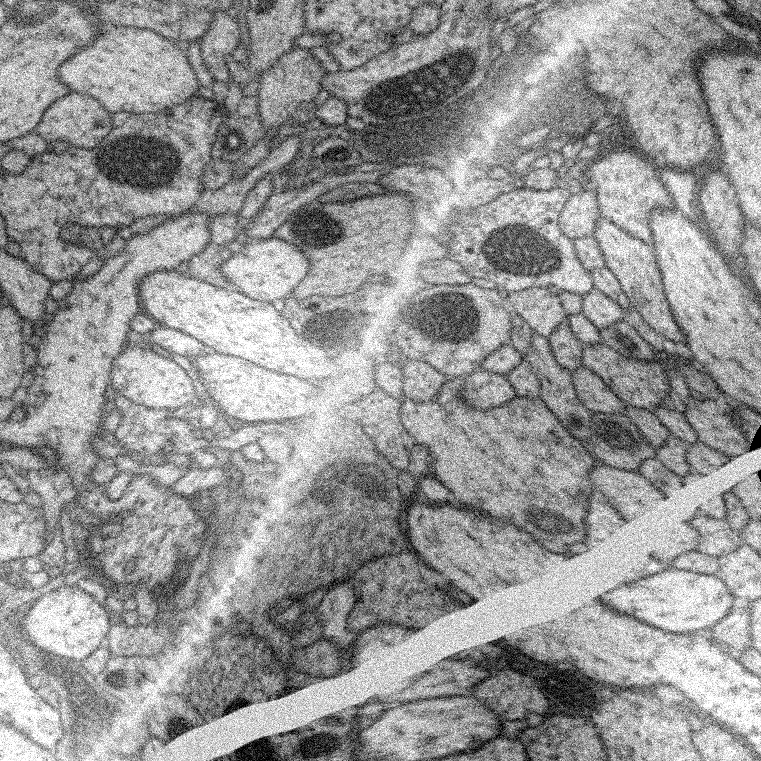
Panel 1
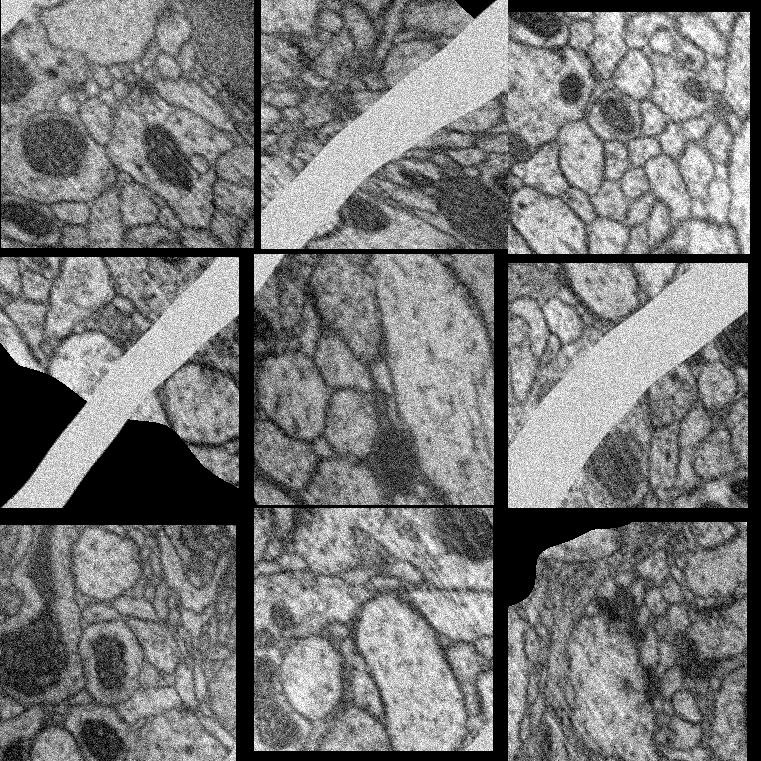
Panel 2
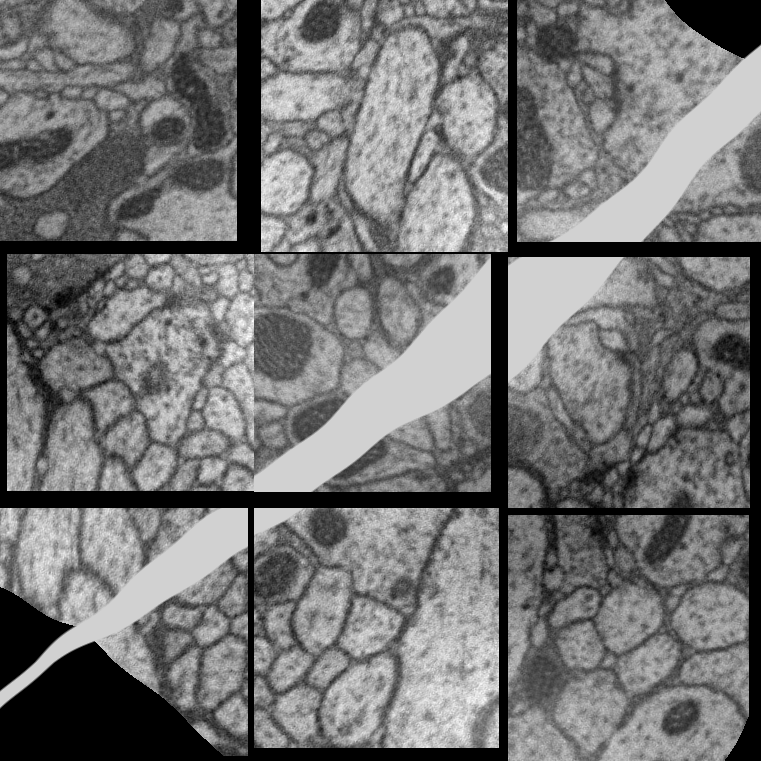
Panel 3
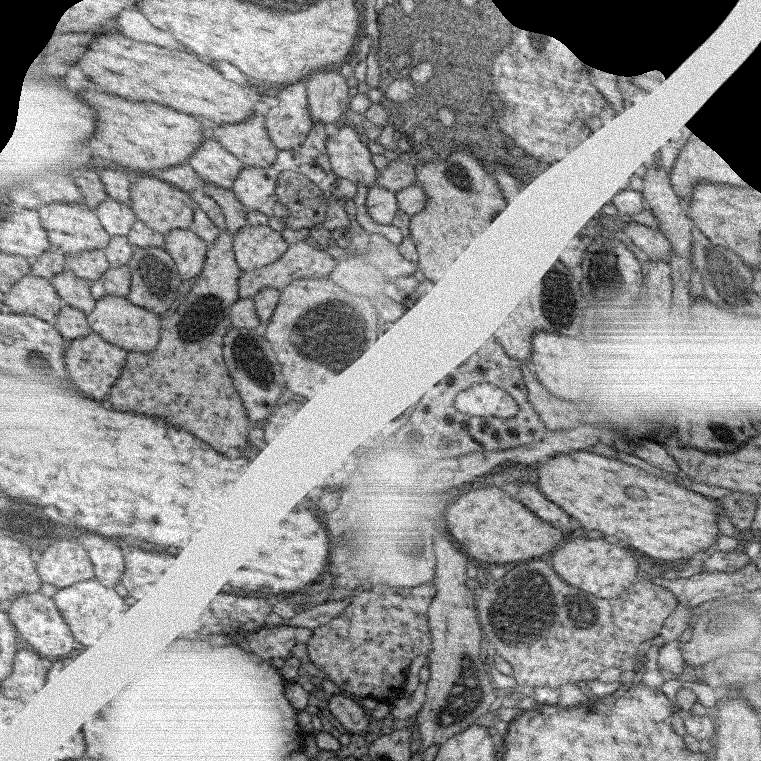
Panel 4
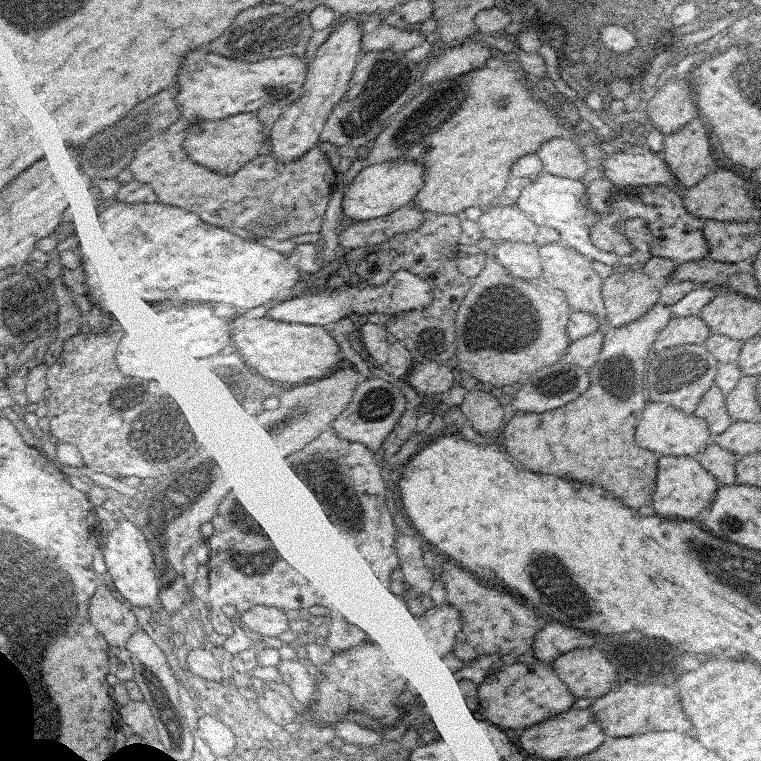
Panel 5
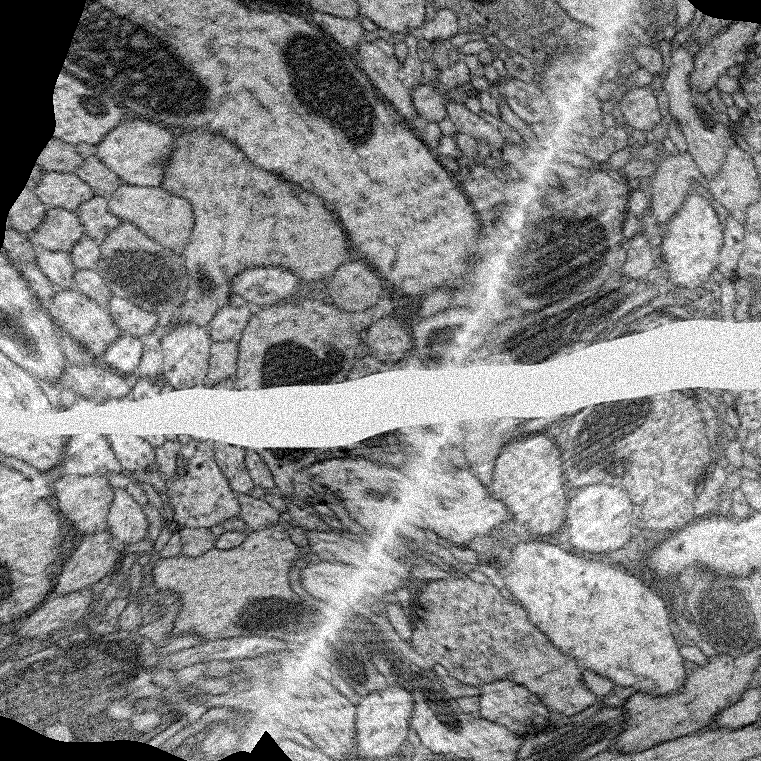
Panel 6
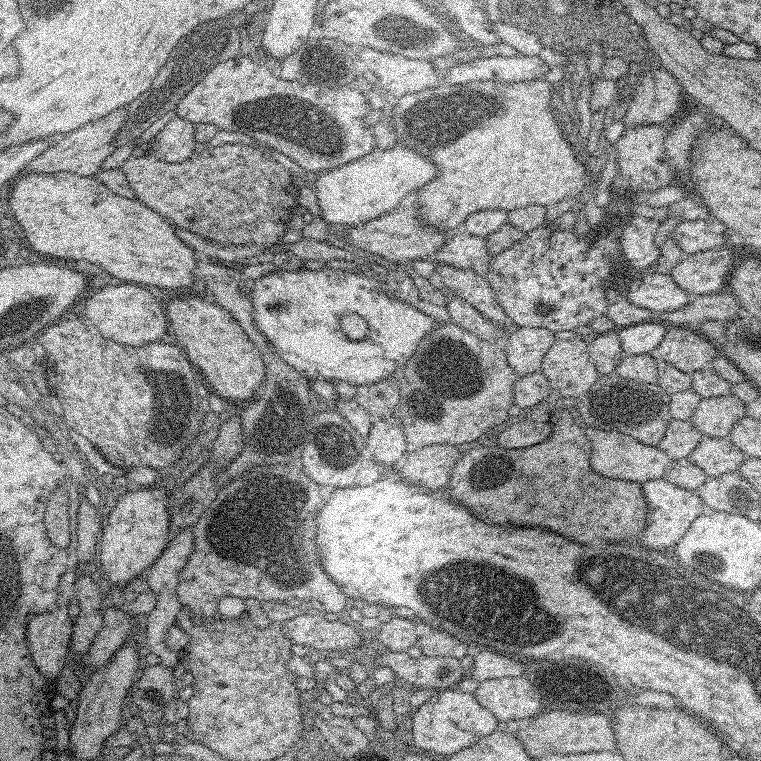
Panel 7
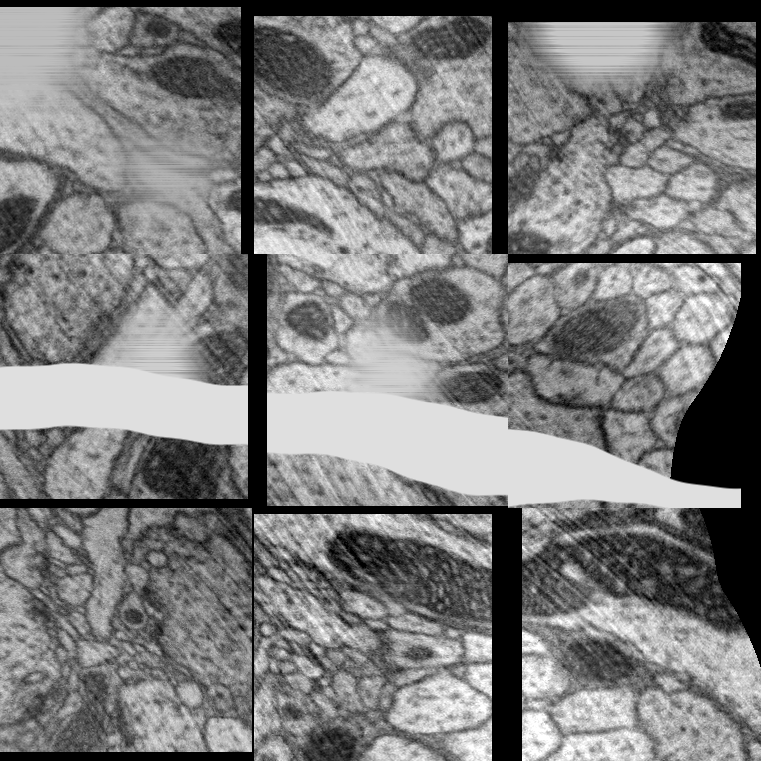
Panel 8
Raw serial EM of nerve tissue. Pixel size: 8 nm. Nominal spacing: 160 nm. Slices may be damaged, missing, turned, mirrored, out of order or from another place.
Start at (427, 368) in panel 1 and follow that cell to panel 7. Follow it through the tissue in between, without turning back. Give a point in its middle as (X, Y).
(433, 465)

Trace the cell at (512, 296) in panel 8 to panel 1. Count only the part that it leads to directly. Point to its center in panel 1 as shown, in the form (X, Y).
(542, 310)

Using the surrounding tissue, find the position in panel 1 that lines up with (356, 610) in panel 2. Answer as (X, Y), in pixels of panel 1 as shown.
(121, 286)

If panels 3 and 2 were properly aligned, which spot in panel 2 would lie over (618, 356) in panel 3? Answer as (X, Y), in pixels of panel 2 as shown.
(226, 630)

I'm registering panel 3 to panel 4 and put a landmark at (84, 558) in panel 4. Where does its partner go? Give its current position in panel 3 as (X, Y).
(570, 633)

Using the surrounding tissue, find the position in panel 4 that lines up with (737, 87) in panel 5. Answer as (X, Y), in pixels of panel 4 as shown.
(300, 17)

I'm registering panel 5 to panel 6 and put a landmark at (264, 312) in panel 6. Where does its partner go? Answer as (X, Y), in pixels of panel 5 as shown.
(557, 366)

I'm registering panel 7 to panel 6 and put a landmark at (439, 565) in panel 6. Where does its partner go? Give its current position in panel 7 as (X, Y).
(277, 249)

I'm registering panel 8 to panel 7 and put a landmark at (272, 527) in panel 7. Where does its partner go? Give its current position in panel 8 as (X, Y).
(204, 466)

